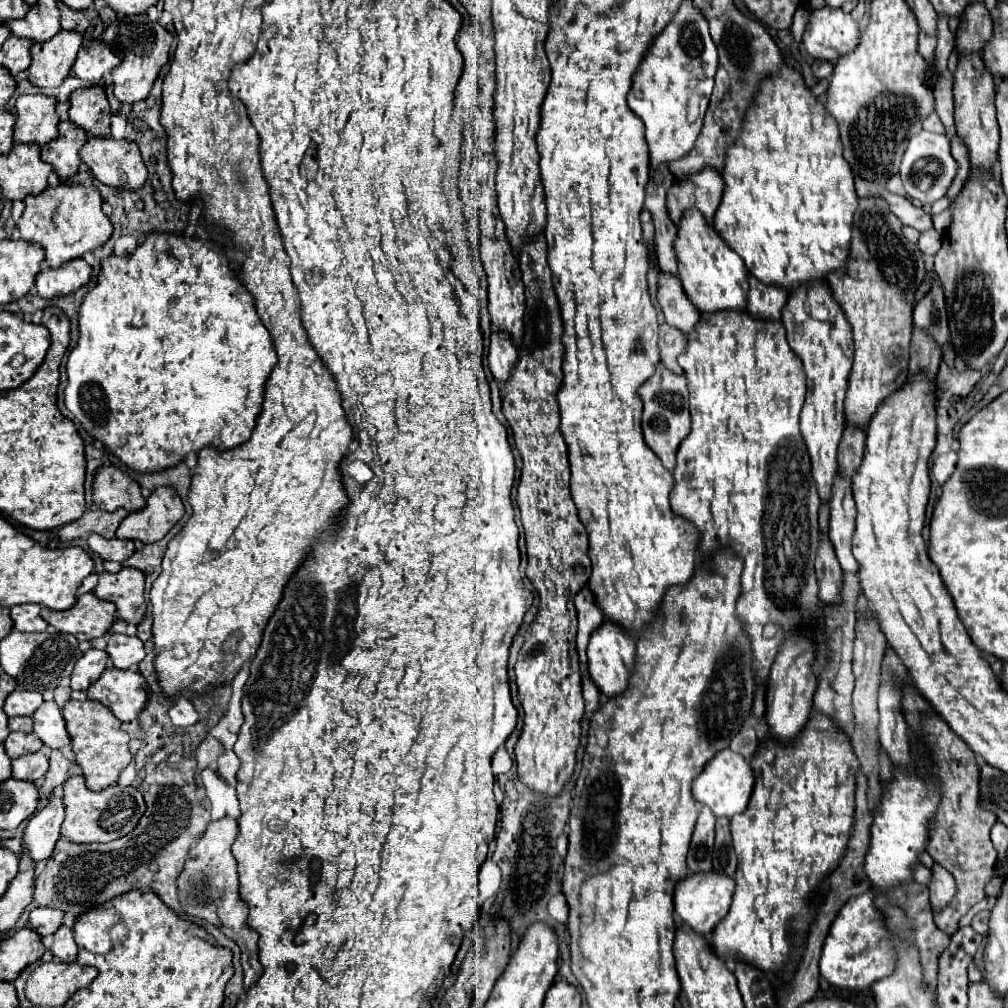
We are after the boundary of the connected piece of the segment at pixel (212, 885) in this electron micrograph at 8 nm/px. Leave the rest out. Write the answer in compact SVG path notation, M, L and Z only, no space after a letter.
M224 816L222 820L210 822L202 840L190 850L182 874L178 876L180 904L186 914L204 918L216 924L228 938L232 938L242 950L242 968L244 968L244 990L252 988L262 976L262 964L258 960L258 934L252 928L246 928L246 900L238 896L238 872L234 864L234 854L230 852L234 840L238 838L238 824L234 818Z

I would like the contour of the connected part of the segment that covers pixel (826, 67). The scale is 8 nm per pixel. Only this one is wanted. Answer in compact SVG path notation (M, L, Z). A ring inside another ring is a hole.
M816 60L812 64L812 74L816 76L816 80L822 80L822 78L828 78L832 74L832 68L834 64L832 62L824 62L824 60Z

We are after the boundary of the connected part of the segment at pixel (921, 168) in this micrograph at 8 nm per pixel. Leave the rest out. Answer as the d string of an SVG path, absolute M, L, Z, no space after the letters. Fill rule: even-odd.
M922 130L920 134L910 138L910 144L908 144L902 164L900 164L900 176L902 176L908 196L918 198L922 204L932 204L932 202L944 198L952 184L952 178L956 176L956 170L958 170L958 164L950 156L948 138L944 134L934 134L928 130Z

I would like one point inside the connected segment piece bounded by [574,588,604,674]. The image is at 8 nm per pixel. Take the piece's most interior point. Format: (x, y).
(589, 616)

